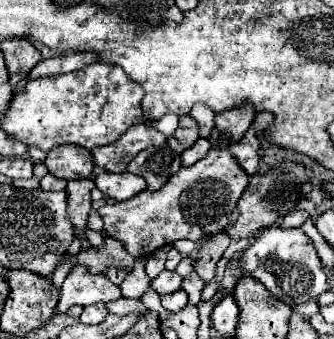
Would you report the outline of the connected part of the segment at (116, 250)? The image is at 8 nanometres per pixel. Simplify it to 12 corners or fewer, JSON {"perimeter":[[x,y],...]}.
{"perimeter":[[113,238],[81,250],[77,262],[117,286],[137,258]]}

